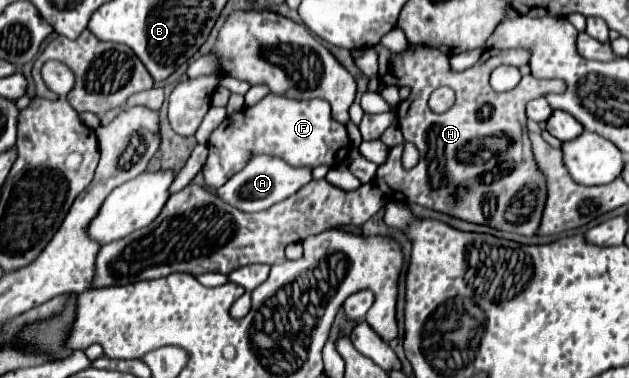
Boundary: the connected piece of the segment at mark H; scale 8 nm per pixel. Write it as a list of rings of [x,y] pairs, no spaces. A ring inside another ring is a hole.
[[[377,44],[375,50],[380,81],[385,70],[383,64],[387,64],[383,76],[386,81],[389,72],[391,77],[401,80],[399,86],[411,88],[411,96],[397,106],[399,128],[405,142],[415,144],[419,150],[417,166],[405,170],[401,164],[403,144],[391,148],[387,162],[379,166],[375,176],[375,184],[381,192],[391,200],[421,204],[465,222],[487,224],[503,232],[533,236],[541,222],[547,188],[543,174],[533,162],[525,126],[525,106],[533,98],[541,98],[551,92],[565,92],[565,82],[523,78],[509,92],[493,92],[489,86],[489,74],[493,68],[501,64],[527,64],[529,54],[525,50],[485,50],[475,66],[461,72],[451,70],[449,56],[431,46],[409,44],[409,48],[401,54],[395,54],[381,44]],[[439,86],[449,86],[457,94],[455,106],[443,114],[431,112],[427,106],[431,90]]]

